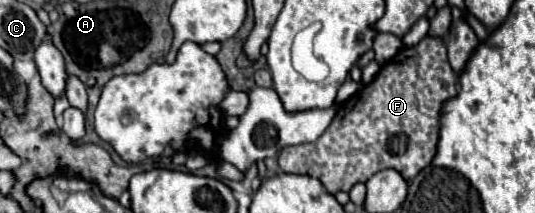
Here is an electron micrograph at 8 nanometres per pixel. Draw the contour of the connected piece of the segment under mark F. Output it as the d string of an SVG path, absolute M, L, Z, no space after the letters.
M425 36L417 46L403 46L401 52L389 64L383 64L375 80L359 90L353 98L337 108L337 114L329 128L311 144L287 146L279 152L279 166L289 174L309 174L321 180L329 194L339 190L349 192L353 184L369 180L379 170L393 168L407 182L413 180L435 156L439 140L439 110L443 100L457 94L457 74L447 60L447 48L443 38Z

